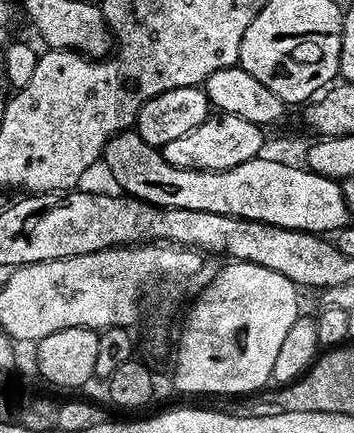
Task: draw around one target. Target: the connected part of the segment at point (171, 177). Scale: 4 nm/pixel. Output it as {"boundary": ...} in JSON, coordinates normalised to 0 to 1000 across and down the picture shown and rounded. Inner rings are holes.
{"boundary":[[[370,298],[314,316],[288,365],[356,453],[460,483],[540,483],[650,501],[681,499],[681,379],[630,397],[500,388],[466,370],[441,337],[410,330],[393,307]]]}

